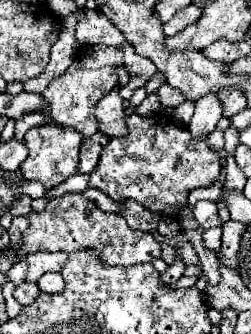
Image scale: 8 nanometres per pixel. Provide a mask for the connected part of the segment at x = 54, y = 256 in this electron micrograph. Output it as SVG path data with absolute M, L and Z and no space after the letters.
M36 251L36 253L28 253L26 261L28 261L28 281L38 281L46 271L60 271L64 267L68 259L68 253L64 251Z

